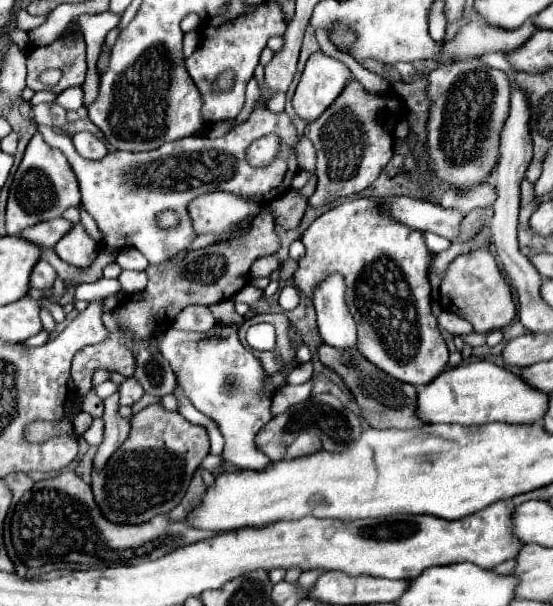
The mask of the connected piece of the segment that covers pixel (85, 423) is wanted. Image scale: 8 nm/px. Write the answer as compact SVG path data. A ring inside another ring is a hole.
M79 412L73 420L74 430L78 435L83 435L90 427L93 418L86 412Z

